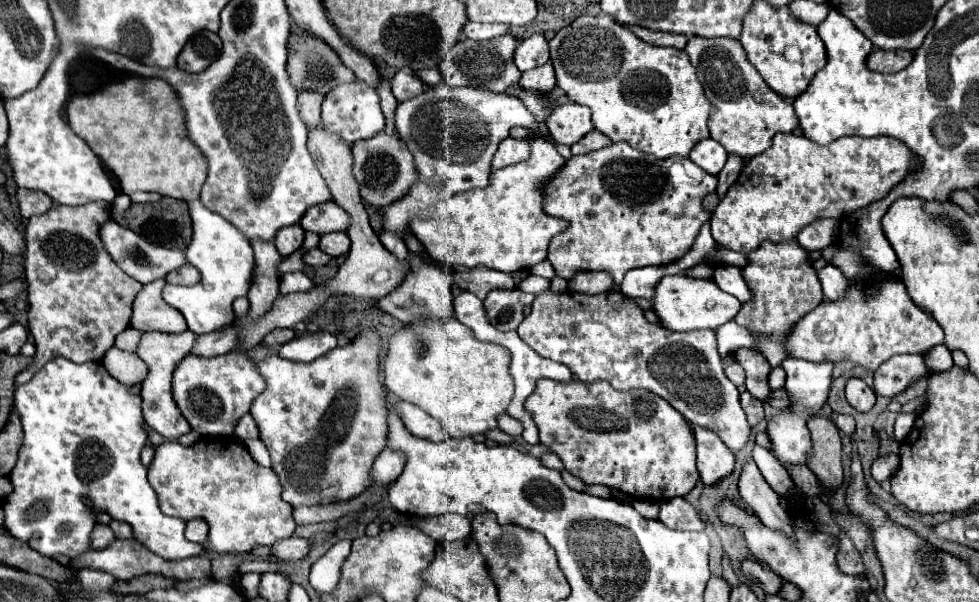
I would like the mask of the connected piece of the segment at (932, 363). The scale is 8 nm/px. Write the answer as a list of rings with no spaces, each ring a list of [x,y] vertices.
[[[934,346],[924,354],[924,364],[928,368],[928,372],[948,372],[954,362],[952,362],[952,354],[946,346]]]

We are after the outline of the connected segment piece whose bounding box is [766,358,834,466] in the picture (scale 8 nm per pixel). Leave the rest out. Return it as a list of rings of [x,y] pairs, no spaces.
[[[786,358],[780,364],[786,370],[786,384],[784,390],[788,392],[790,406],[784,410],[780,416],[774,416],[768,420],[766,434],[770,438],[770,452],[772,456],[782,464],[806,464],[808,452],[812,450],[812,440],[810,440],[810,430],[808,430],[808,420],[818,416],[822,406],[828,400],[830,392],[830,382],[832,382],[832,362],[808,362],[808,360],[796,360],[796,358]]]

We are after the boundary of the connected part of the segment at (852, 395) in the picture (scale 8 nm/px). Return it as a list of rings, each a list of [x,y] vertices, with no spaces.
[[[850,378],[846,384],[846,398],[850,402],[852,408],[860,410],[860,412],[868,412],[874,402],[876,402],[876,394],[874,390],[860,378]]]

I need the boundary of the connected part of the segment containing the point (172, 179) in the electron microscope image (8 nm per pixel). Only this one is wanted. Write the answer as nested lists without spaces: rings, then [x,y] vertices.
[[[128,78],[90,96],[74,96],[66,106],[72,132],[80,136],[104,166],[118,178],[124,194],[158,192],[196,200],[206,180],[206,160],[186,138],[176,92],[164,80]]]

